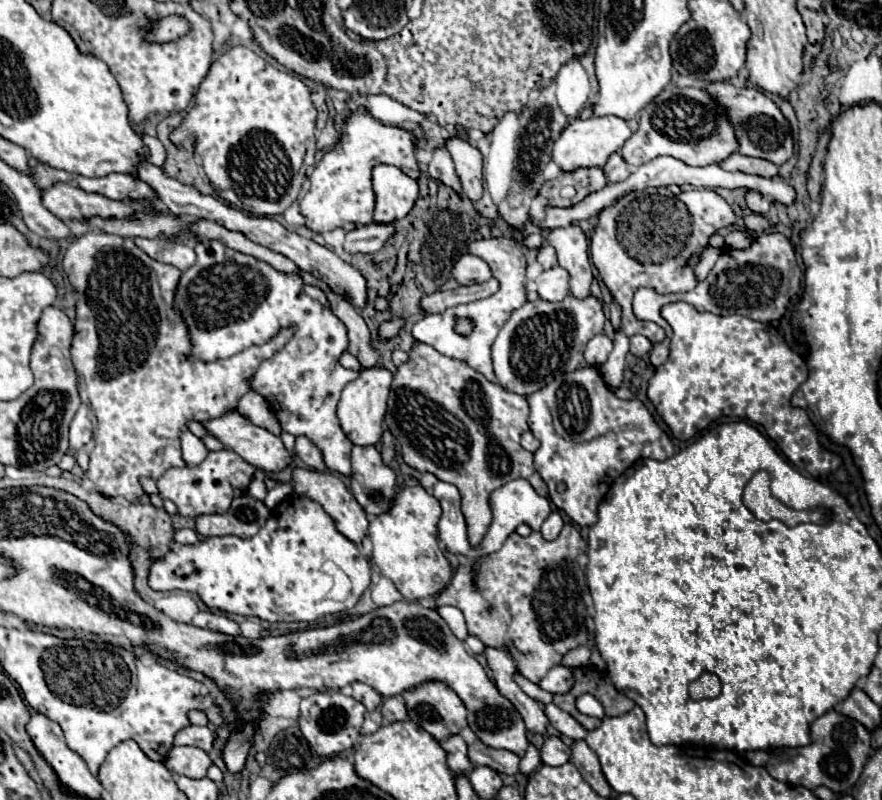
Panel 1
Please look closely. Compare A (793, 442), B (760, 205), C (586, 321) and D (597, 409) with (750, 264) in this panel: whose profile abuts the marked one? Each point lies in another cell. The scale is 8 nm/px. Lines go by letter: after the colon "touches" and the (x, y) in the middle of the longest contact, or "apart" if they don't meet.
A: touches (699, 310)
B: apart
C: apart
D: apart

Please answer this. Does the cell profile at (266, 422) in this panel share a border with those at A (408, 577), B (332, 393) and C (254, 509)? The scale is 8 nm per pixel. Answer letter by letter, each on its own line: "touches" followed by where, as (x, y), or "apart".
A: apart
B: touches (270, 407)
C: apart

